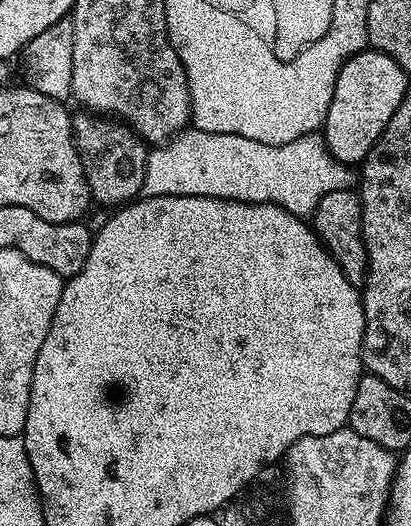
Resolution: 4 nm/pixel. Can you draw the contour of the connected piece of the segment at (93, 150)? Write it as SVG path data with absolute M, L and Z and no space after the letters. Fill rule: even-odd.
M93 115L73 117L73 142L83 163L87 175L89 195L101 205L120 207L136 198L143 187L143 175L147 167L149 149L146 142L138 139L128 128L117 123L104 125L104 120Z

